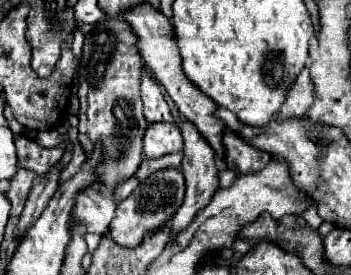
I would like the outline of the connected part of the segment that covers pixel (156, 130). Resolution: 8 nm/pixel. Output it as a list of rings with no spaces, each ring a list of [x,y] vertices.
[[[150,123],[144,133],[144,155],[148,159],[176,153],[182,149],[182,133],[176,123]]]

